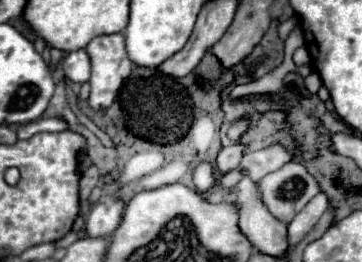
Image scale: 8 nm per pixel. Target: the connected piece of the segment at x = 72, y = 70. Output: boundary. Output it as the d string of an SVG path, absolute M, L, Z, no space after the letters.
M76 50L66 54L64 58L64 76L70 82L86 82L90 78L90 58L86 54L86 50Z

